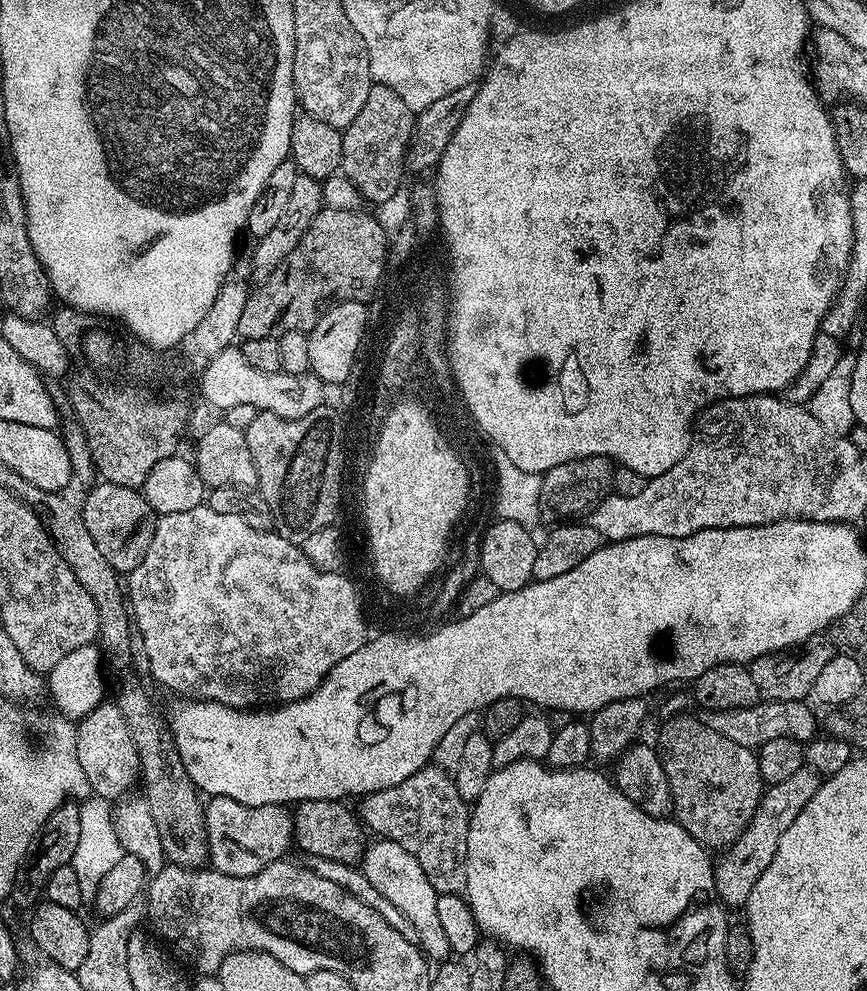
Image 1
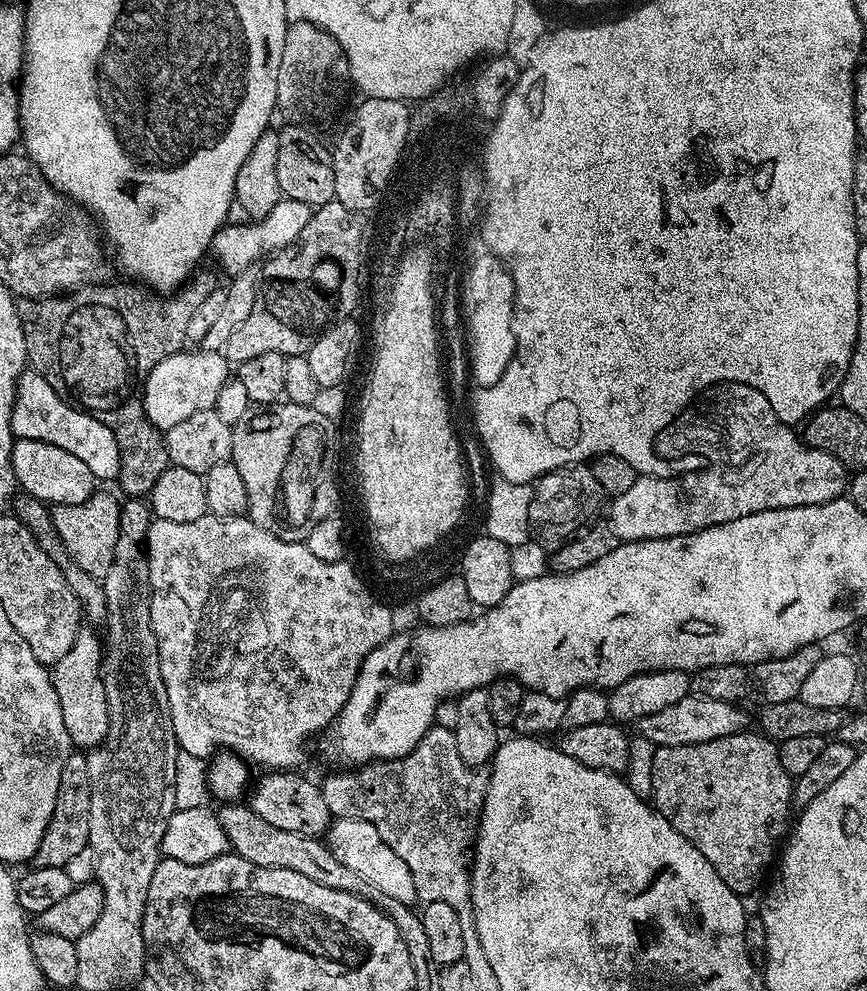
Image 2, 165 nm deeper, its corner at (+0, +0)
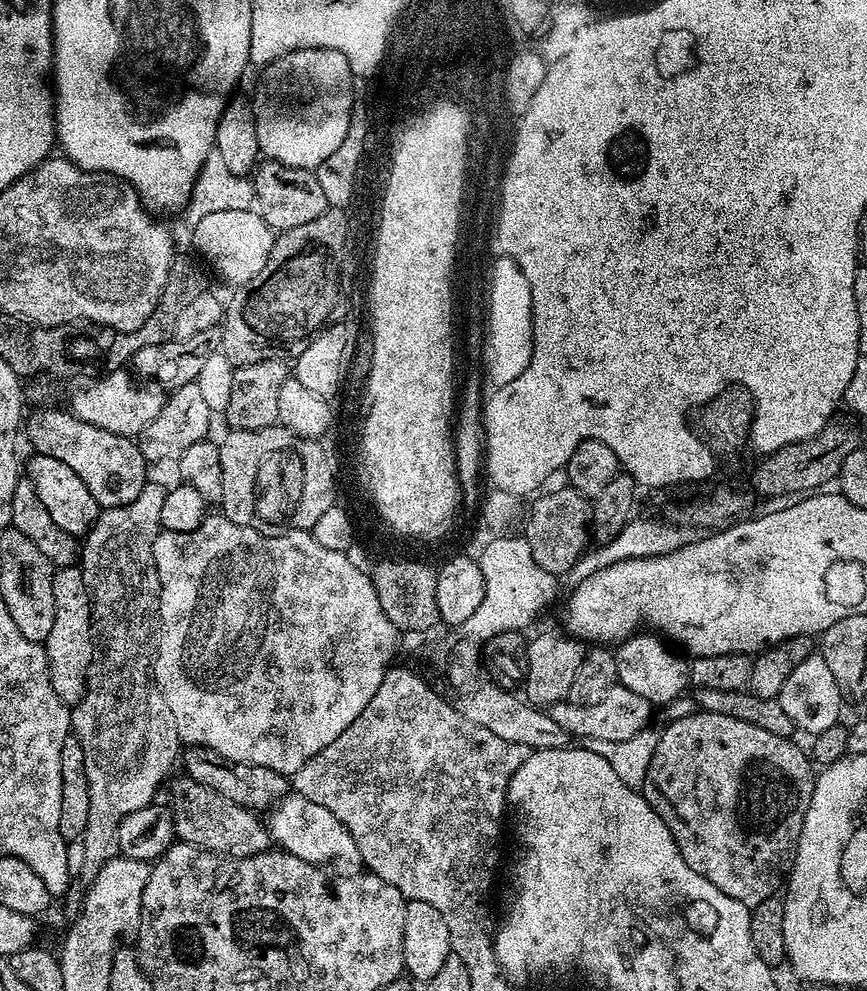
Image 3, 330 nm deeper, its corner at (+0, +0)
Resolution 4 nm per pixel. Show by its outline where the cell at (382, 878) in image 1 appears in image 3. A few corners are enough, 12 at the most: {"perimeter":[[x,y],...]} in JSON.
{"perimeter":[[289,794],[271,809],[271,839],[321,866],[357,859],[326,806]]}

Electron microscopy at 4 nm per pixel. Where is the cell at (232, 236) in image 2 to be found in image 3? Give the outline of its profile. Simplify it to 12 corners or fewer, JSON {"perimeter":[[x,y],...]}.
{"perimeter":[[255,209],[210,212],[192,242],[232,286],[250,282],[275,233]]}

